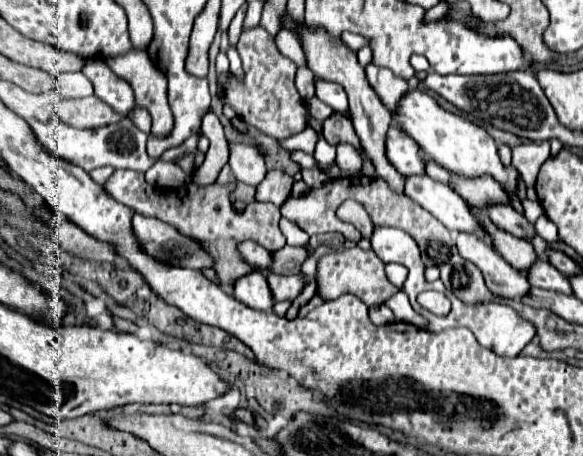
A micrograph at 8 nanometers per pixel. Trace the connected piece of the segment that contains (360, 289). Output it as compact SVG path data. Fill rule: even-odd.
M358 246L351 249L342 249L334 251L327 255L320 264L318 264L318 294L324 300L332 300L338 298L340 294L354 294L358 298L362 298L362 302L366 306L374 306L374 304L384 304L392 294L398 292L398 288L394 284L390 284L390 280L386 278L384 272L384 264L382 260L376 256L372 249L362 250Z

